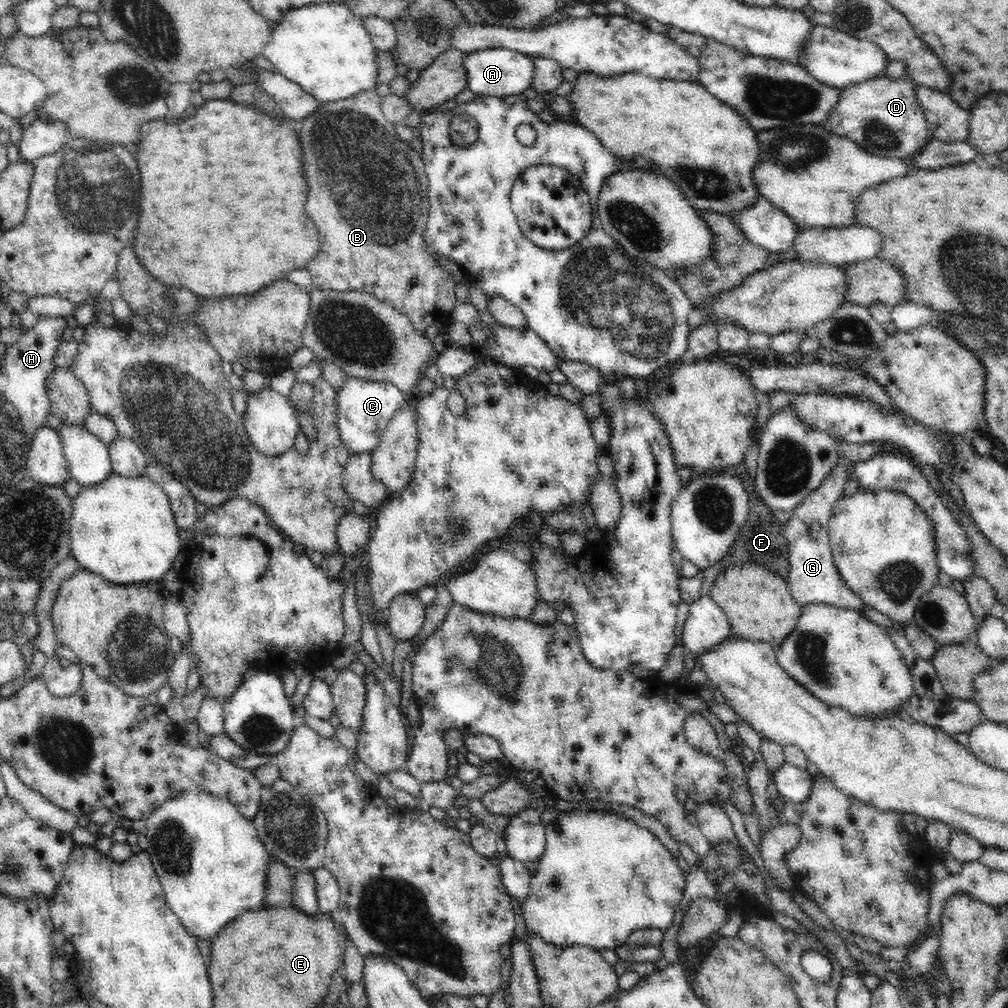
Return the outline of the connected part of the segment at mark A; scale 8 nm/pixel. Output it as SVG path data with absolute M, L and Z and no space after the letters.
M488 48L486 50L466 53L463 67L467 71L467 89L475 96L510 96L520 95L531 87L535 74L535 58L511 49Z

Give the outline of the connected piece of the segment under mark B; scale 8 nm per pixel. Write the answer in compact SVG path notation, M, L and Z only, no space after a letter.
M362 91L347 99L325 102L312 116L292 125L300 130L304 144L304 176L308 176L308 216L319 232L318 258L308 264L314 289L356 291L371 294L404 312L412 326L424 331L430 324L450 322L456 302L456 281L429 256L424 246L424 230L429 218L428 179L422 155L400 139L381 109L376 91Z

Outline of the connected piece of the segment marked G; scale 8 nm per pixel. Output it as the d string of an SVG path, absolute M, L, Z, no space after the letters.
M839 456L838 463L826 480L818 486L816 491L804 500L803 504L790 511L790 519L784 524L784 538L788 538L787 561L788 572L784 577L792 599L802 608L808 604L828 604L837 608L866 612L868 605L851 588L846 586L835 565L831 553L828 535L829 520L833 507L843 496L846 483L852 480L852 461Z

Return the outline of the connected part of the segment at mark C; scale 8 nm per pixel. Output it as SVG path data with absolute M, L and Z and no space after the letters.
M350 376L340 390L336 389L336 423L340 439L350 455L371 452L378 444L390 419L408 399L390 382L372 382Z

